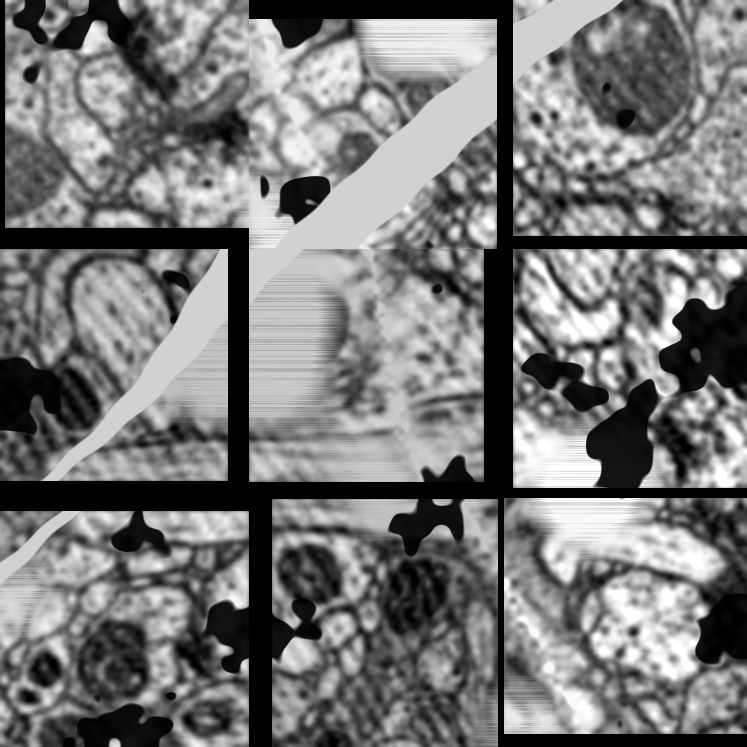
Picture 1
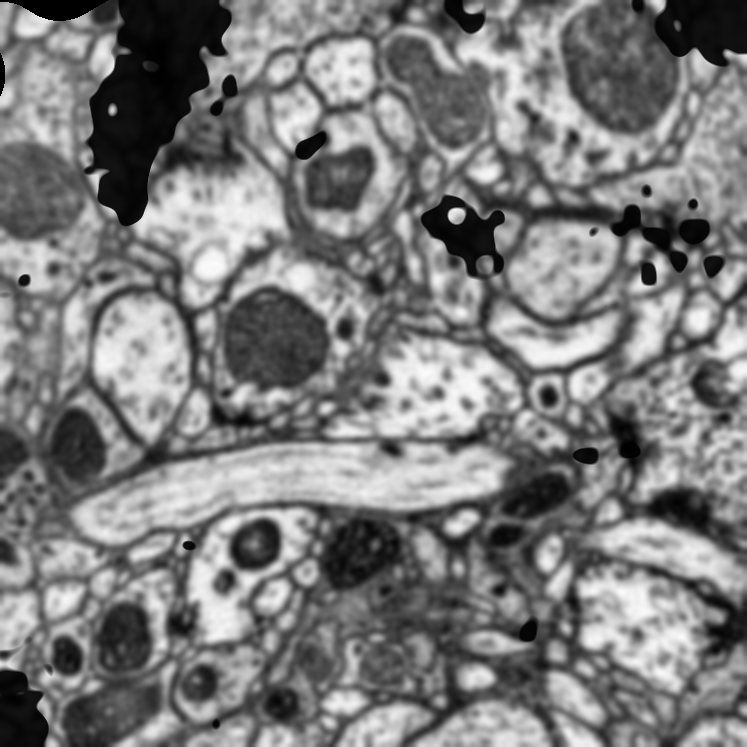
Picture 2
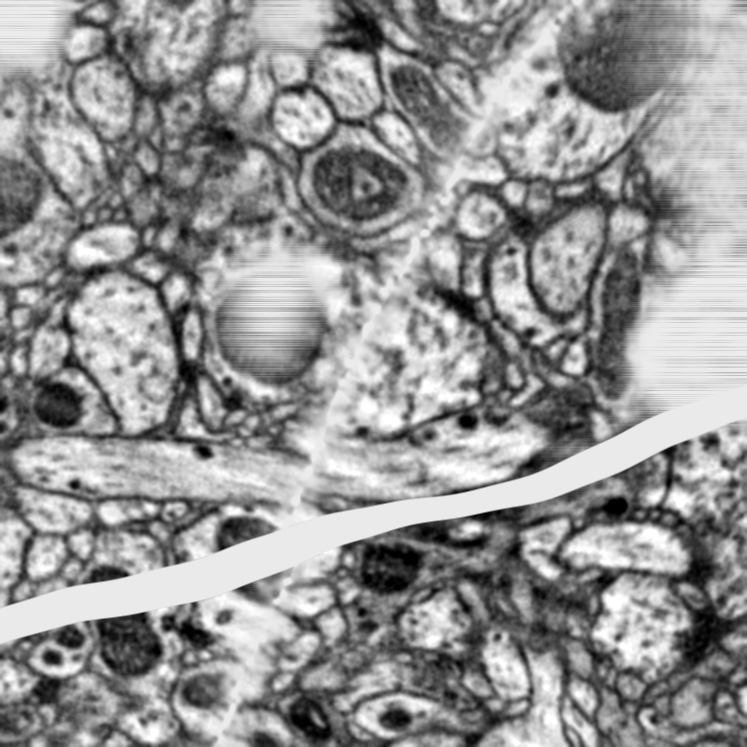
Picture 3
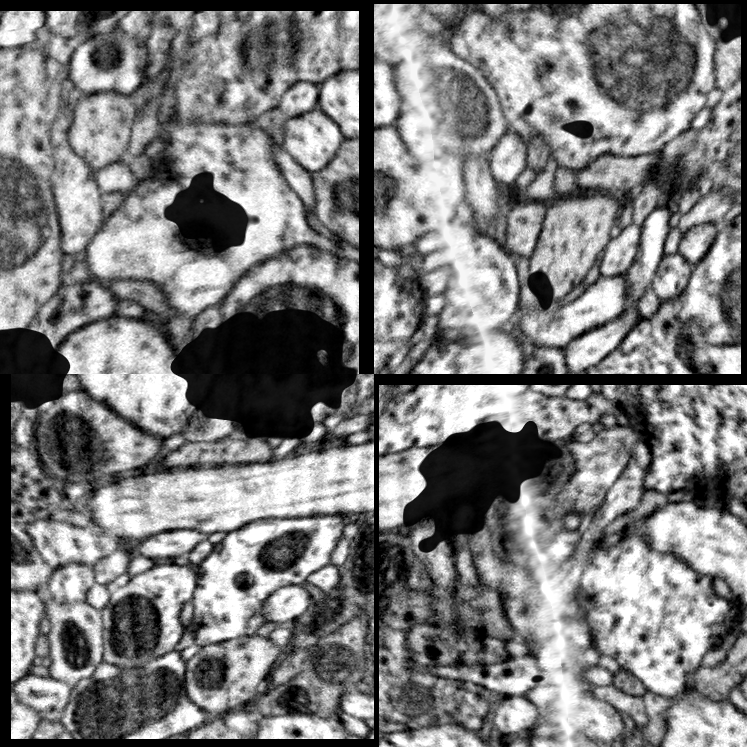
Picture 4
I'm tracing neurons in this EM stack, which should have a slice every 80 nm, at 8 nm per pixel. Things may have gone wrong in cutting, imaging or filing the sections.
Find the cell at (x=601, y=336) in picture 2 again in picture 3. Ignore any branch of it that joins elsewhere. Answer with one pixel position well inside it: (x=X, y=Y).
(x=510, y=284)

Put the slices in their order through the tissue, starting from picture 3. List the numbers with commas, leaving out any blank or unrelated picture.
3, 1, 2, 4

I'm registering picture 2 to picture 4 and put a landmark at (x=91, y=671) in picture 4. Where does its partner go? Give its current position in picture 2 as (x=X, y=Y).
(x=80, y=678)

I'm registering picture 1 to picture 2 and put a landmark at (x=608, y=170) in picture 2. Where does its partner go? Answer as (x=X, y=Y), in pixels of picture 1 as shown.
(x=620, y=159)

